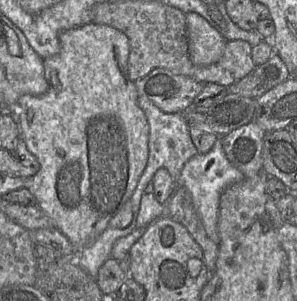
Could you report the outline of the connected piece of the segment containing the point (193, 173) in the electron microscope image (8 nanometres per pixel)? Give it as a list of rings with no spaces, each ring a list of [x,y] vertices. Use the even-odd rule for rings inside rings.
[[[219,136],[209,152],[198,153],[185,163],[179,179],[176,180],[177,185],[183,185],[190,191],[194,207],[201,218],[207,235],[217,244],[220,241],[217,223],[221,194],[227,187],[245,178],[244,174],[227,158],[222,145],[222,137]]]

